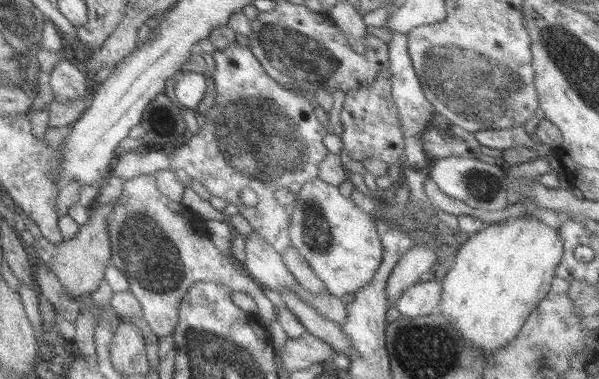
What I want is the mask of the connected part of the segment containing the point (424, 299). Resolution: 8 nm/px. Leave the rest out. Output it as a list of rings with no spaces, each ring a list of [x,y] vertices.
[[[440,280],[417,281],[394,301],[392,307],[404,319],[433,314],[440,303],[440,291]]]

